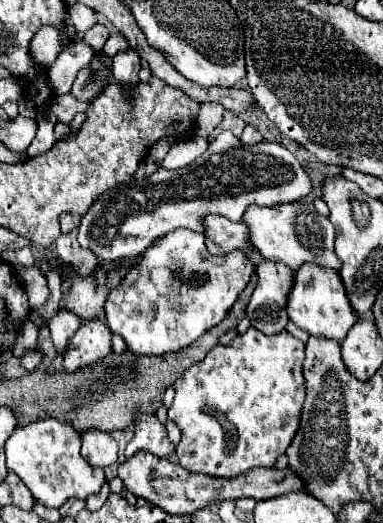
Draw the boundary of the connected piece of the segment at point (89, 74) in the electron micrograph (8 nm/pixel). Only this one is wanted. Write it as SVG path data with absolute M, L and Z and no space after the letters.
M94 57L94 61L90 63L90 67L82 69L72 85L72 95L80 101L88 101L88 99L96 99L98 93L104 89L108 79L108 73L102 65L102 59Z

